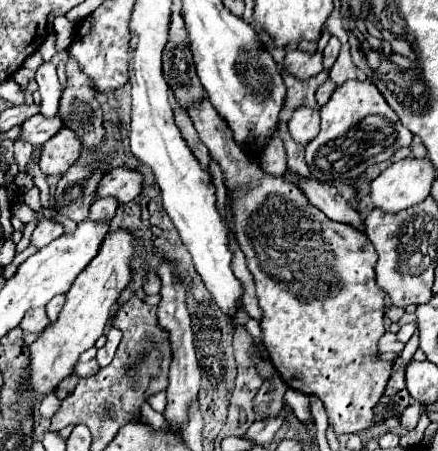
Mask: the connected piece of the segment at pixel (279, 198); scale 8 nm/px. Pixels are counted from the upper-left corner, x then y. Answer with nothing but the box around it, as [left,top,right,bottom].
[188,98,392,434]

